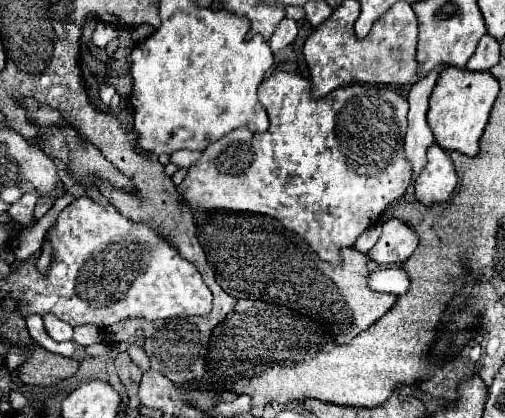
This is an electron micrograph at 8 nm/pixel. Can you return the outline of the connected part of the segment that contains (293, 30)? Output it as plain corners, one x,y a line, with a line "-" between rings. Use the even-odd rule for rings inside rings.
283,18
273,32
269,46
273,52
279,52
281,48
289,46
295,40
295,36
297,36
297,22
293,18

